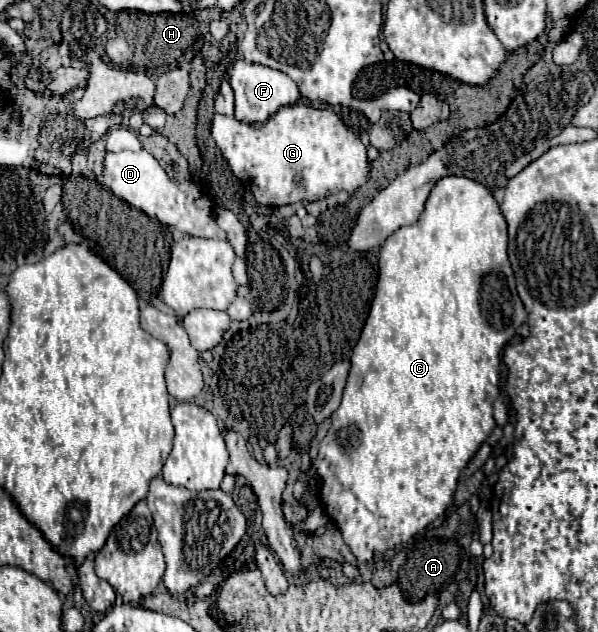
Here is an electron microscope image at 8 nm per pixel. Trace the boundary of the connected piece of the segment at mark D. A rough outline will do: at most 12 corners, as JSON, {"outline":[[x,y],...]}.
{"outline":[[146,150],[108,152],[104,186],[182,234],[226,240],[210,196]]}

